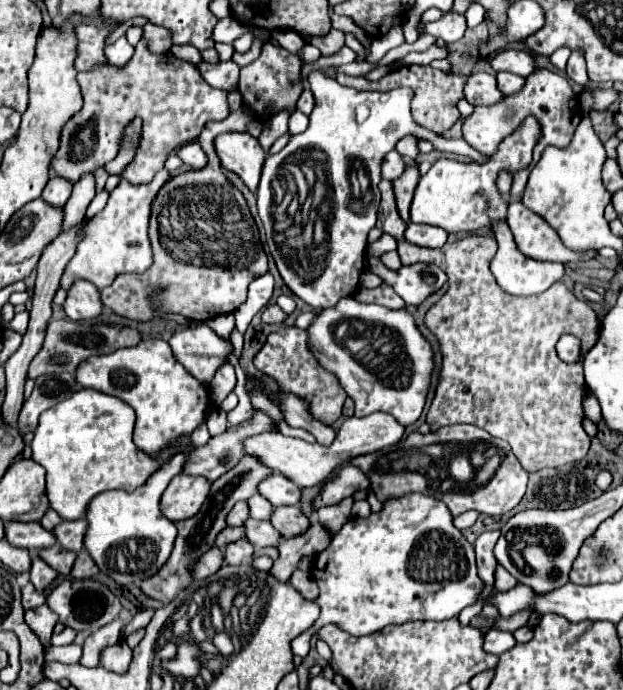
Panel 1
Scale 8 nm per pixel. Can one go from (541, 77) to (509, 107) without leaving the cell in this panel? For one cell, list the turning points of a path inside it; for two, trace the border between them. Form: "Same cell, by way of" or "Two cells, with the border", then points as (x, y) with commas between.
Same cell, by way of (528, 88)

